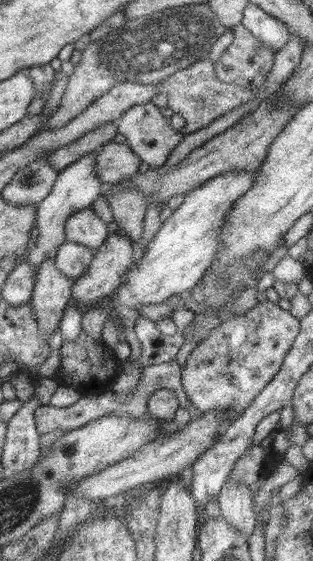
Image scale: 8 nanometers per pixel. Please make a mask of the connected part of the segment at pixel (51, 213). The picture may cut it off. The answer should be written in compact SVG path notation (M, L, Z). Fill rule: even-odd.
M96 150L66 166L57 175L46 197L37 204L34 215L38 235L36 236L36 243L28 252L28 256L24 258L25 262L28 262L34 270L37 270L38 264L42 264L42 260L46 260L46 256L50 252L56 252L58 246L65 241L64 222L66 222L66 218L78 210L90 207L91 203L104 191L106 185L96 178L93 172L95 154Z

